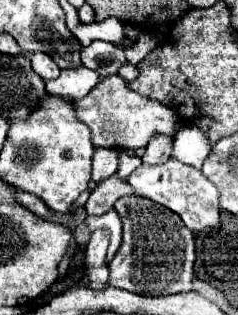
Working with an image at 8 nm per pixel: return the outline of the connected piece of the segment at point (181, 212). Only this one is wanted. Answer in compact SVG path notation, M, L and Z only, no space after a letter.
M168 160L158 166L138 166L136 172L128 178L128 184L136 190L138 196L144 196L152 202L158 202L166 206L168 210L176 212L186 228L192 232L206 232L214 226L220 224L220 206L218 206L218 188L202 176L200 170L186 166L186 164L176 164L176 160Z

